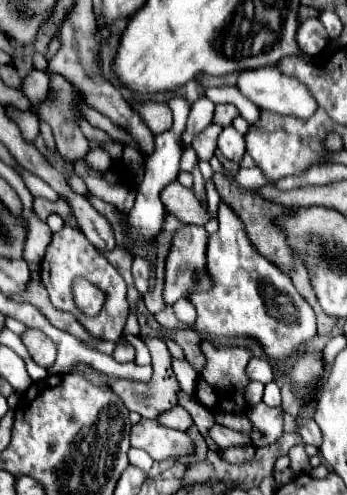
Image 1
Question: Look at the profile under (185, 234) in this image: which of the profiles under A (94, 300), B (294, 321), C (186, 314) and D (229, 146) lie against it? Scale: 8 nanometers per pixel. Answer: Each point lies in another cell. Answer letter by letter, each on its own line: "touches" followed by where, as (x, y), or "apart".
A: apart
B: touches (205, 270)
C: touches (178, 300)
D: apart

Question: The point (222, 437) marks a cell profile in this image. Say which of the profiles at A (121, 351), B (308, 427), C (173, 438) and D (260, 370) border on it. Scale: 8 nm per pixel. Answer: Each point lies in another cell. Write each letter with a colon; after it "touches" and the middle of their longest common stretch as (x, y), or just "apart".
A: apart
B: apart
C: apart
D: apart

